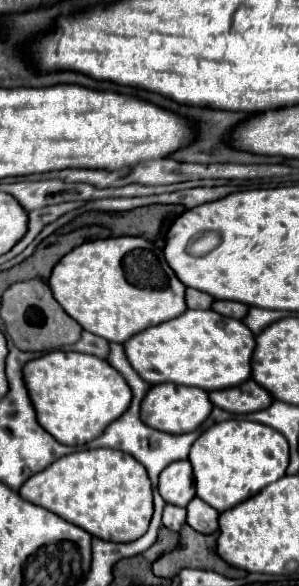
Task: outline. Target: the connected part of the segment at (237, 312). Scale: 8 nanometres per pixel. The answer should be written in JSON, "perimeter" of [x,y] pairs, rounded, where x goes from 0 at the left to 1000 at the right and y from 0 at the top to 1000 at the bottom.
{"perimeter":[[[716,514],[709,527],[729,531],[736,538],[756,538],[776,544],[809,544],[829,534],[829,520],[796,517],[796,514]]]}

